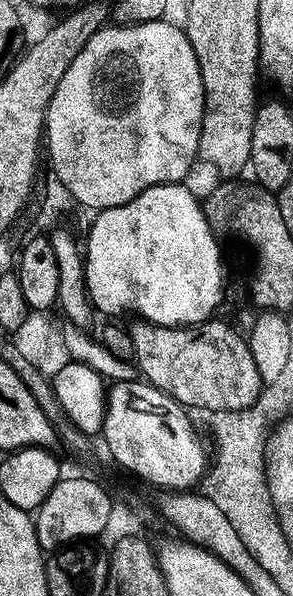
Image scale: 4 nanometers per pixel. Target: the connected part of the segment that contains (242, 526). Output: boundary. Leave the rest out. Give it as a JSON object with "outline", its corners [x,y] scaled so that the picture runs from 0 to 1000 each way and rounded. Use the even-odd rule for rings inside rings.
{"outline":[[[870,680],[860,686],[819,693],[737,693],[720,696],[724,725],[737,748],[737,765],[724,772],[717,794],[689,807],[689,826],[730,849],[771,864],[799,891],[857,926],[898,919],[928,928],[928,913],[942,901],[942,872],[932,864],[901,866],[908,829],[887,824],[894,800],[911,797],[911,740],[922,706]],[[881,896],[901,899],[901,909],[881,908]]]}

